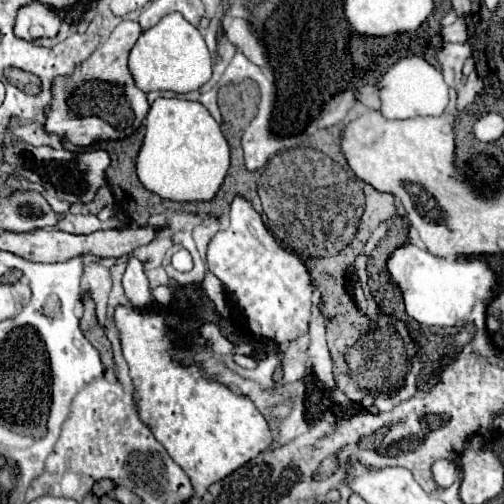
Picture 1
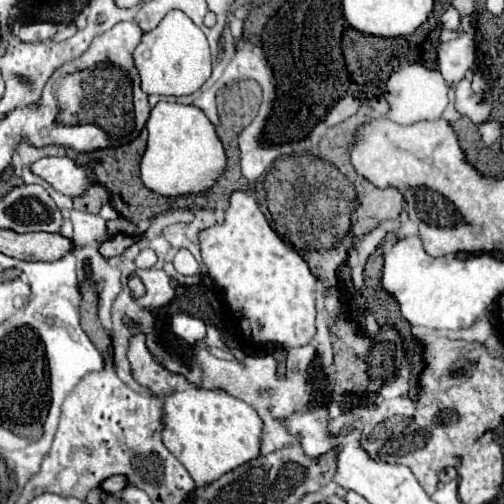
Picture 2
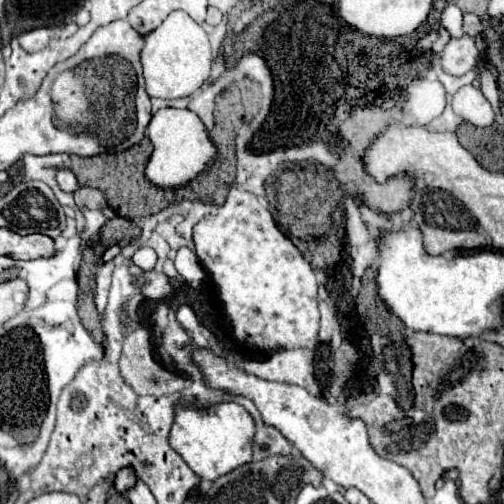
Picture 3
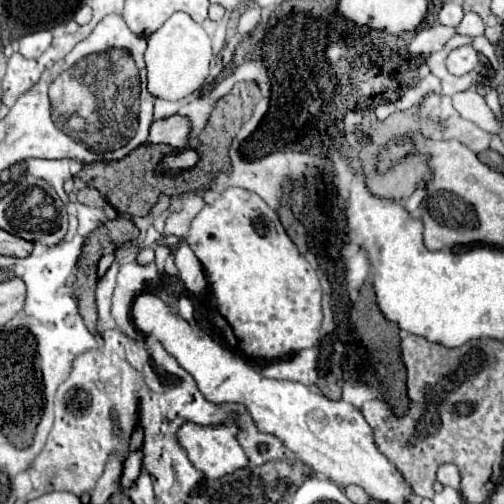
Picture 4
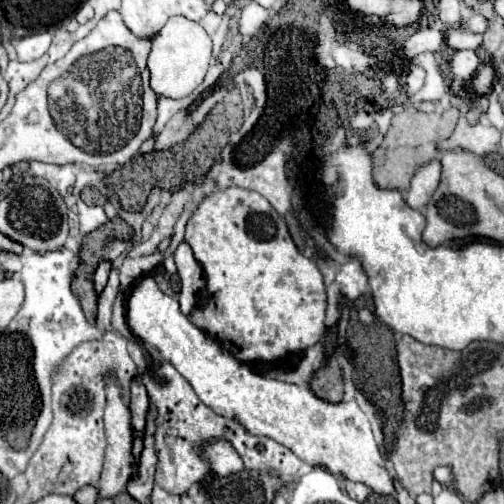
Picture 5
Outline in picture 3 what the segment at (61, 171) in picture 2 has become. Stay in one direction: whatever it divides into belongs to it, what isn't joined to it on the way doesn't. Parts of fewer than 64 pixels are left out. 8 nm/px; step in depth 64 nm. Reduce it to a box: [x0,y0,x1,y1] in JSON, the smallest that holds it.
[56,170,78,192]

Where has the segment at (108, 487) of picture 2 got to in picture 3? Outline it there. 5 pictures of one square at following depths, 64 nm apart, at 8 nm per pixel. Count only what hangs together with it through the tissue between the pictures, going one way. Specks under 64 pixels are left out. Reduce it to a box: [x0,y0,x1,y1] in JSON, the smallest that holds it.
[114,468,136,492]

